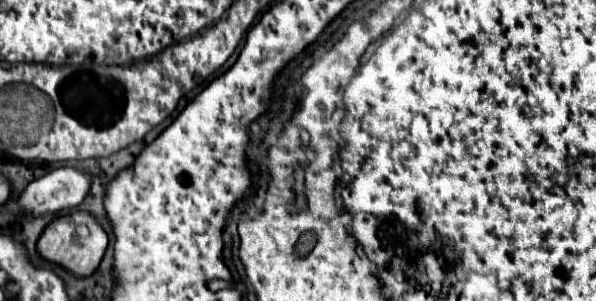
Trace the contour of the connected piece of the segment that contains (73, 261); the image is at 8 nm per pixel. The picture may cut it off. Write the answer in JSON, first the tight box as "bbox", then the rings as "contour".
{"bbox":[37,212,109,276],"contour":[[[73,212],[73,214],[53,220],[37,242],[37,250],[43,258],[63,264],[67,270],[71,270],[73,274],[79,274],[79,276],[87,276],[97,270],[107,246],[109,246],[107,232],[97,222],[97,218],[91,216],[89,212]]]}

